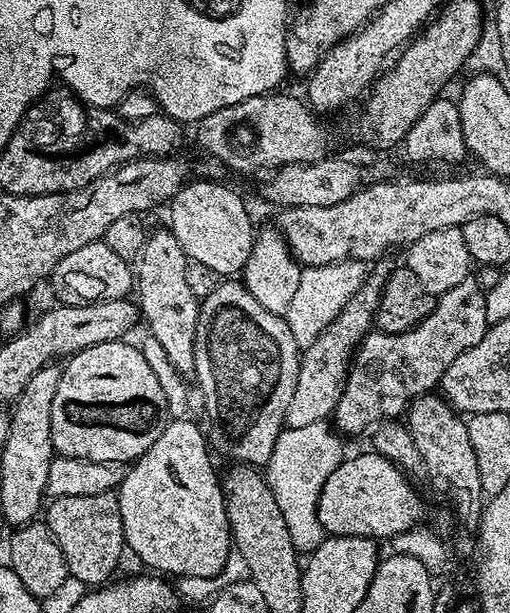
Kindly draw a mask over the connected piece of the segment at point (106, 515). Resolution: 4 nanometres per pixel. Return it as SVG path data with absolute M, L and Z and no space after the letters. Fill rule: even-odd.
M115 493L54 498L46 506L45 524L53 539L57 539L61 555L65 555L68 574L78 579L84 587L99 587L114 578L111 576L125 554L121 507Z

